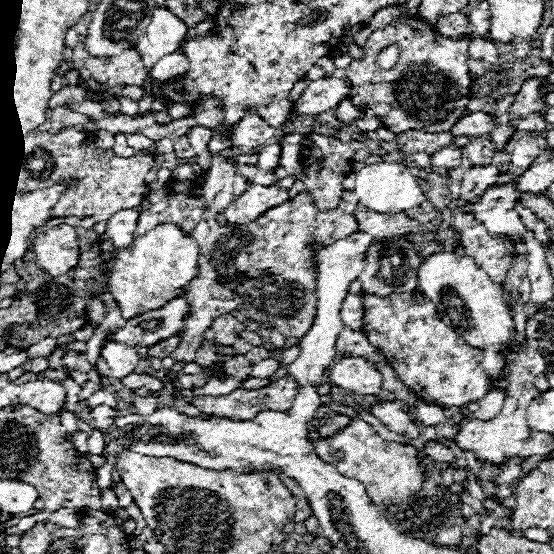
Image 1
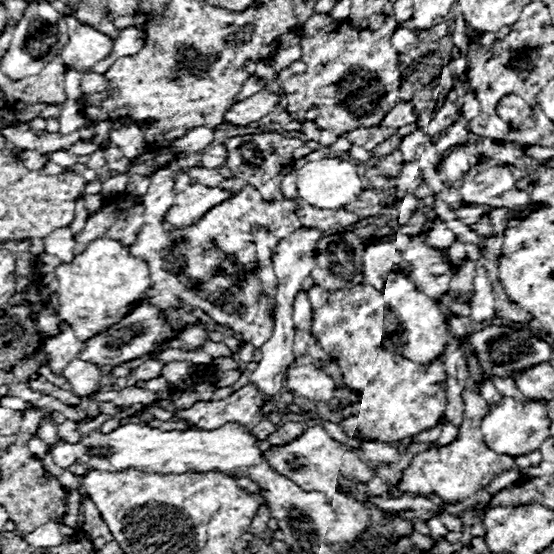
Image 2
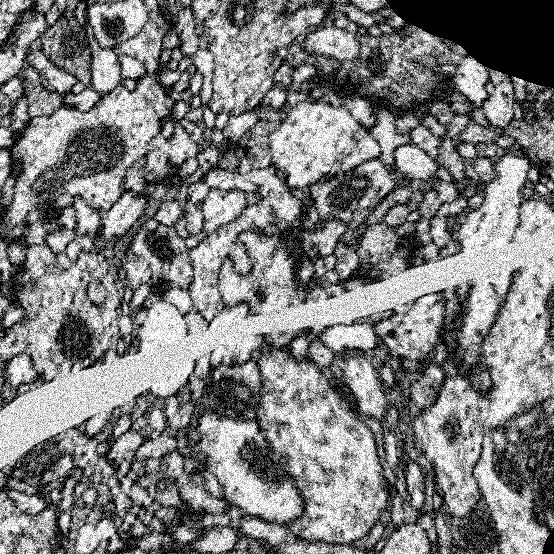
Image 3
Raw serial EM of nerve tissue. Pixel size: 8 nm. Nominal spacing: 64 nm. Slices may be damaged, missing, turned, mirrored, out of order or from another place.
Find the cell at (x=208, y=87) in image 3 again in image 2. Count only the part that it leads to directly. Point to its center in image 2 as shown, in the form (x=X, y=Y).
(x=34, y=161)

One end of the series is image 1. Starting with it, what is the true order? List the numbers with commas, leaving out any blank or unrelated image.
1, 2, 3

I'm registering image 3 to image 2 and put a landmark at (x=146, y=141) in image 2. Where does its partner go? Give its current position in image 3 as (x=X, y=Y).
(x=170, y=147)

